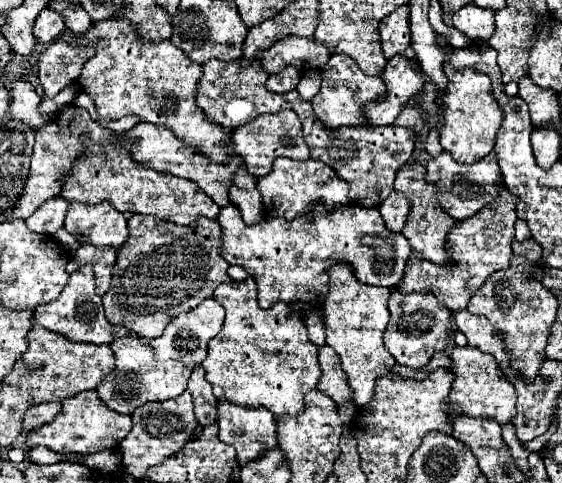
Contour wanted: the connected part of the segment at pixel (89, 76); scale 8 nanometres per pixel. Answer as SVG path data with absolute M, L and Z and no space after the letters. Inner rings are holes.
M129 19L95 21L91 29L81 35L65 29L61 39L79 45L89 41L95 43L97 51L85 61L77 85L93 99L99 121L139 117L143 123L153 123L173 131L183 145L199 149L205 157L219 165L229 165L233 161L233 155L229 153L231 129L209 121L203 109L199 109L195 103L197 81L203 75L201 65L193 63L179 47L171 43L171 39L159 43L143 41Z

